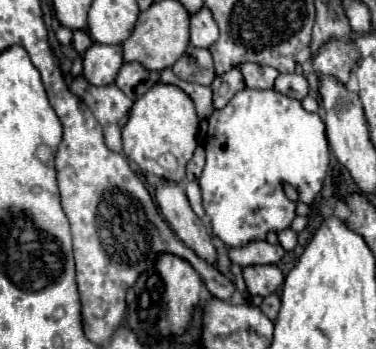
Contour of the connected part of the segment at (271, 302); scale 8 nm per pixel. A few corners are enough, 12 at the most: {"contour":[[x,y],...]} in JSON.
{"contour":[[268,295],[260,309],[274,321],[280,309],[278,295]]}

